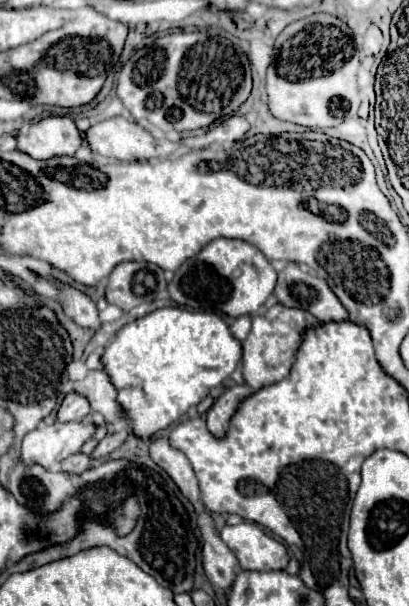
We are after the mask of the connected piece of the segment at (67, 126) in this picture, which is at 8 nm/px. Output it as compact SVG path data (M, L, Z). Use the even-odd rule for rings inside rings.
M50 115L32 123L26 133L16 135L18 151L34 159L50 159L54 155L74 155L82 137L70 117Z

